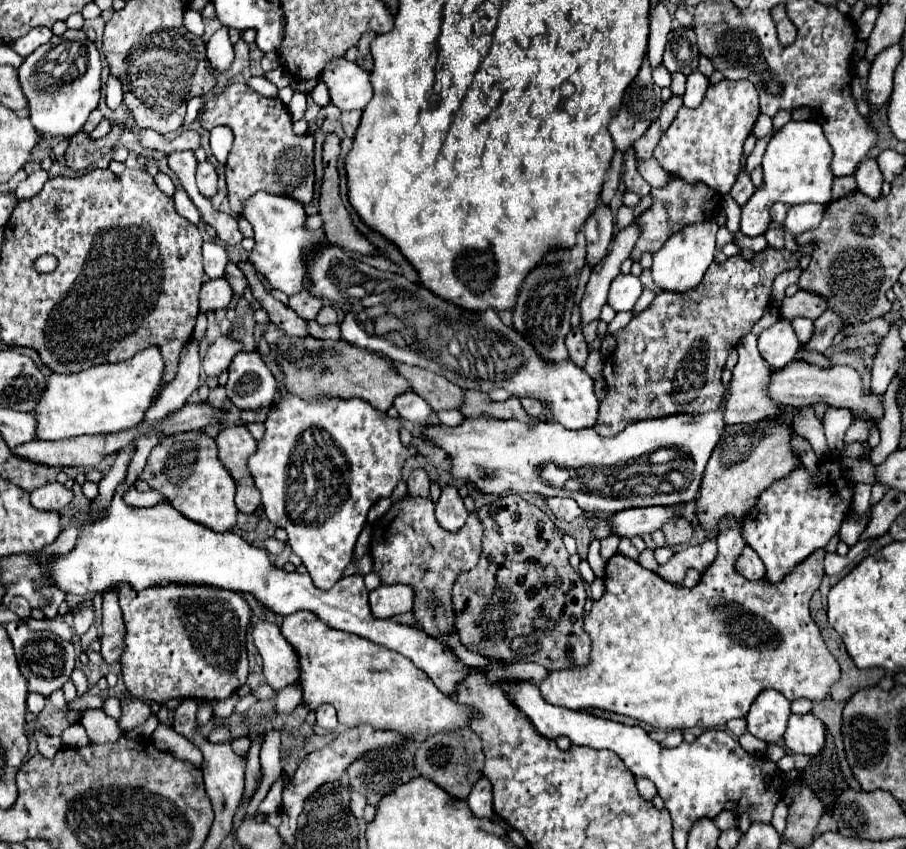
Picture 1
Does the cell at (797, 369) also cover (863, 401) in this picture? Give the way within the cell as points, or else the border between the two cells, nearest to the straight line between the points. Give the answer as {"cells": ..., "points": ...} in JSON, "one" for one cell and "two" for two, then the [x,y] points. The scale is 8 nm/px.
{"cells":"one","points":[[833,379]]}

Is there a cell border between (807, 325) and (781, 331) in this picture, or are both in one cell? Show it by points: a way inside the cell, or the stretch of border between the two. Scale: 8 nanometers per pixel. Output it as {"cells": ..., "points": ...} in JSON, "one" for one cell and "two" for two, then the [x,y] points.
{"cells":"two","points":[[788,321],[790,323],[790,326],[793,326],[794,332],[797,334],[798,340],[801,342],[801,345]]}

